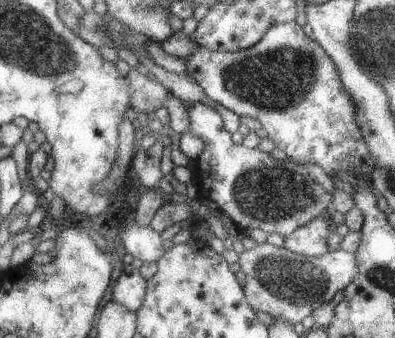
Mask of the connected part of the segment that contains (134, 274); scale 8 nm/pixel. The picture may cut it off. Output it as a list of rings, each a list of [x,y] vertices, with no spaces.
[[[127,265],[114,285],[113,299],[138,313],[143,308],[148,287],[142,269]]]

